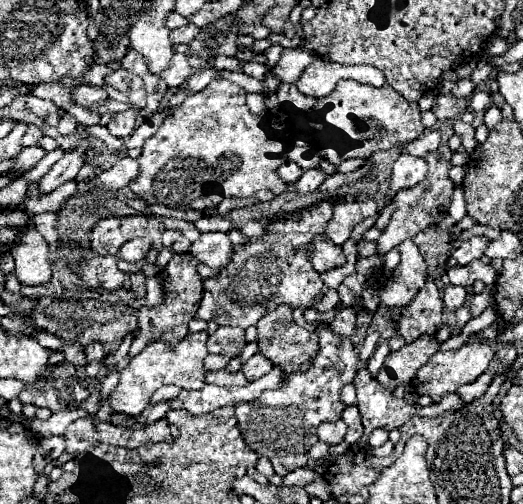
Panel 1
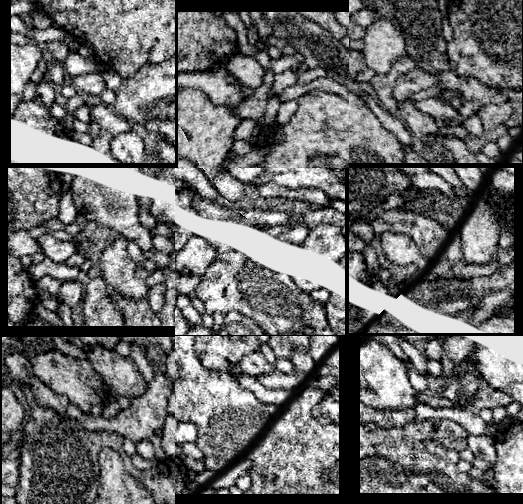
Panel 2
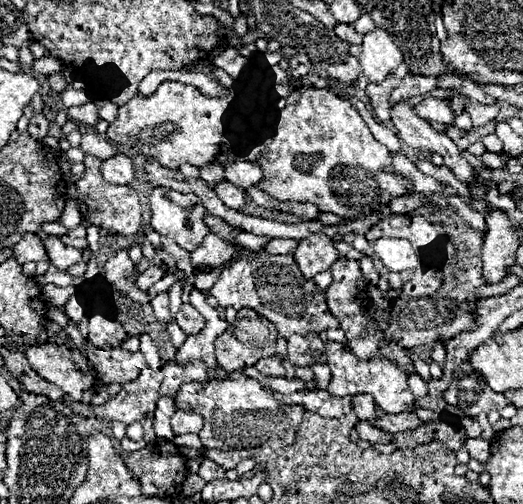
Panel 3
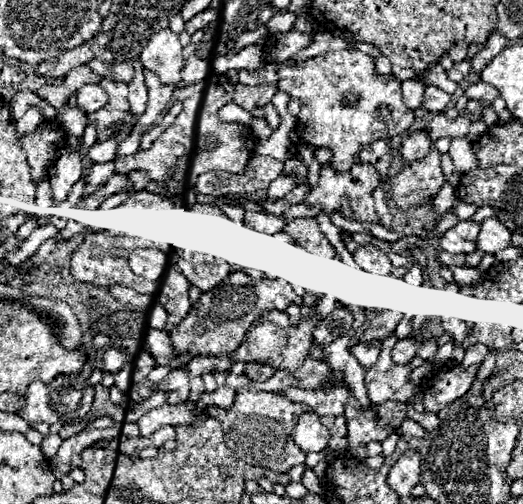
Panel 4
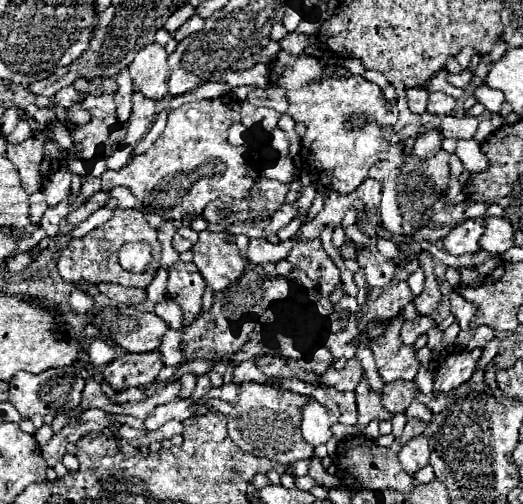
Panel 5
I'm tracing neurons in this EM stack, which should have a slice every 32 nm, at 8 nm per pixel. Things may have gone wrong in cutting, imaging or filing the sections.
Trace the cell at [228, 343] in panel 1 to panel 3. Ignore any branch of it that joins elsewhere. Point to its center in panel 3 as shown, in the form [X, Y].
[301, 350]

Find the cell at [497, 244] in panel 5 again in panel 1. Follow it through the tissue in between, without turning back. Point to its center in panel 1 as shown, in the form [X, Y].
[507, 246]

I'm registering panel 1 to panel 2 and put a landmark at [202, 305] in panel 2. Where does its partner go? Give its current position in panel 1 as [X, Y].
[314, 298]

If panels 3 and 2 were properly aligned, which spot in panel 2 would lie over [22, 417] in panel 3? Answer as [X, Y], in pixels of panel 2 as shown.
[32, 432]

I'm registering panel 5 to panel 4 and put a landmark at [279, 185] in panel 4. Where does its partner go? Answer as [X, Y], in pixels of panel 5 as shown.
[285, 210]

